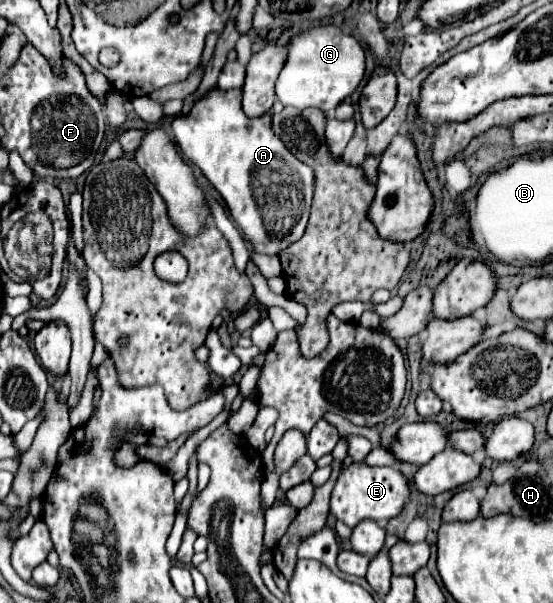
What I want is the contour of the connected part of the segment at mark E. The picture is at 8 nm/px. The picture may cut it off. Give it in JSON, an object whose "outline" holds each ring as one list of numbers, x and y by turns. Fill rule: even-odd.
{"outline":[[351,463,337,479,335,489,331,493,331,515,343,521,347,527,355,527,363,519,393,519,401,513,403,505,409,497,407,479,393,467,377,467,371,469,363,463]]}

